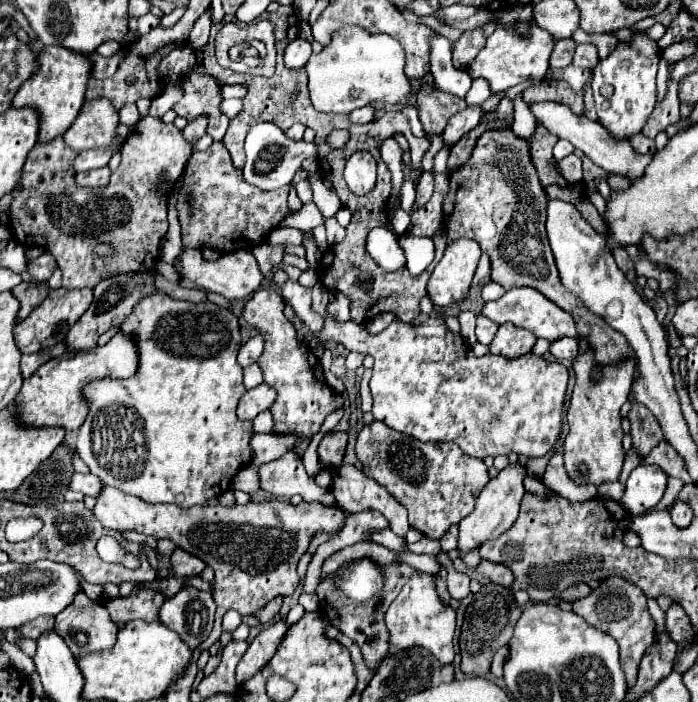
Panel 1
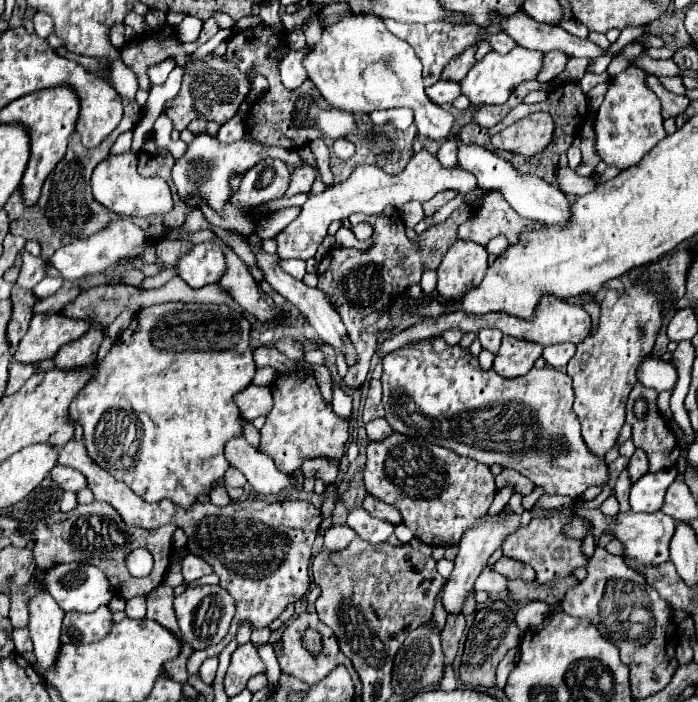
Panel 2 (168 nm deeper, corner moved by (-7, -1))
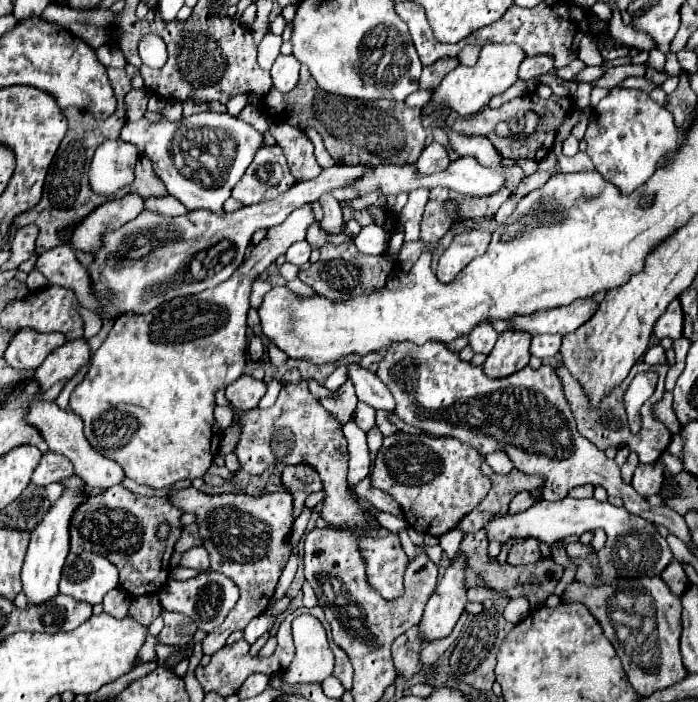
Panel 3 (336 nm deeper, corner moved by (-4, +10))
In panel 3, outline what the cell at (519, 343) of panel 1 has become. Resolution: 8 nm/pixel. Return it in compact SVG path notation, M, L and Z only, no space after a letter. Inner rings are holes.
M504 332L500 334L494 350L486 358L482 370L488 378L504 378L512 372L528 366L530 358L530 340L532 336L526 332Z

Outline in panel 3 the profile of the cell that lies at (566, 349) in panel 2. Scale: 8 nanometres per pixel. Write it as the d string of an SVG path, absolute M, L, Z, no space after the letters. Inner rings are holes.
M560 334L534 336L532 344L530 344L530 354L538 356L538 358L550 358L560 350L560 342L562 342Z

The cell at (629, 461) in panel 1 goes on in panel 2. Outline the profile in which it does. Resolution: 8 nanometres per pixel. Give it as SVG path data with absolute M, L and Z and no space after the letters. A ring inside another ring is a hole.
M624 469L615 483L615 497L617 497L623 513L629 511L629 489L631 489L631 479L629 479L627 469Z

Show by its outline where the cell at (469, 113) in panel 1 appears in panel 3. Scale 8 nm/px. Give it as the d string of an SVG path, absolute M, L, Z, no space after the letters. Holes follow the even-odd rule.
M430 142L420 154L420 158L416 162L416 170L420 174L434 174L434 172L448 168L448 164L450 164L450 160L448 160L446 148L436 142Z

